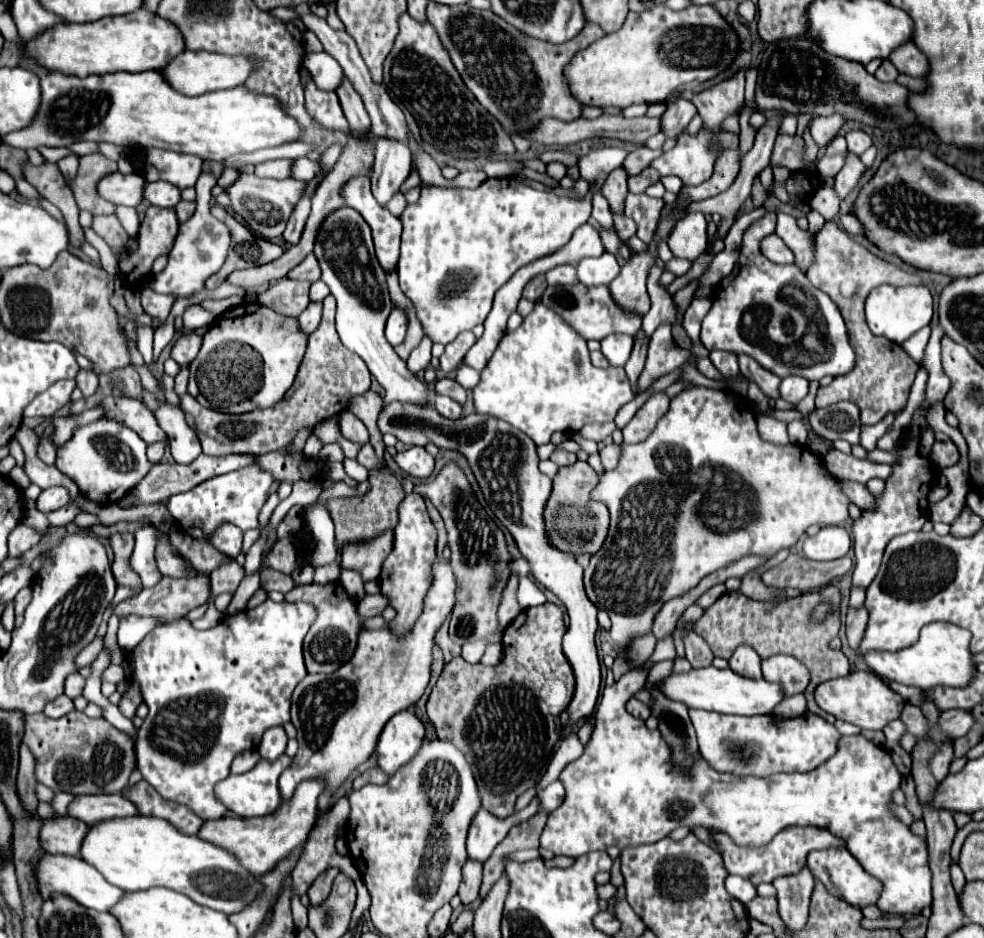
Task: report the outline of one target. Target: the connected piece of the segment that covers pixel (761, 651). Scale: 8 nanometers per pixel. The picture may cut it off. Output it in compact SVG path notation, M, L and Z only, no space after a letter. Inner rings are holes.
M829 584L829 586L821 588L819 592L805 592L797 598L781 602L781 604L765 604L765 602L749 600L741 592L725 592L711 608L707 608L703 612L703 616L693 626L693 632L699 634L709 644L709 648L713 650L715 656L725 658L725 660L729 660L733 650L741 644L753 646L761 658L767 658L773 654L789 654L789 656L801 660L811 672L811 684L805 692L809 712L815 712L833 724L835 718L831 714L817 710L813 692L821 682L839 678L839 676L847 676L851 670L847 656L839 650L829 648L829 640L833 636L837 636L839 626L841 626L839 604L841 604L841 592L839 592L839 586L835 586L835 584ZM817 604L831 606L829 616L825 616L825 620L821 620L821 622L813 622L813 610Z

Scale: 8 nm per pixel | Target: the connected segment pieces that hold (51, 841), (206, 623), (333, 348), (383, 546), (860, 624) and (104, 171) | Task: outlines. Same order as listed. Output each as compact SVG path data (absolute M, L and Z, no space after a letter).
M57 816L55 820L43 820L41 846L49 854L79 856L81 844L89 832L89 826L71 816Z
M211 592L211 594L209 594L209 600L207 600L207 612L205 612L205 616L203 616L201 620L193 622L193 626L195 626L197 630L207 630L207 628L217 626L217 624L221 622L221 618L223 618L223 614L217 612L217 608L215 608L215 598L213 598L213 592Z
M327 296L323 302L321 324L309 336L307 352L297 372L295 384L289 388L285 398L279 404L275 404L275 408L253 410L241 416L229 416L229 414L203 408L191 394L181 396L181 408L187 412L187 422L191 428L195 428L199 434L203 432L207 438L215 440L217 444L229 446L227 452L219 450L219 454L241 454L241 452L267 454L287 446L301 428L305 426L313 428L317 420L325 420L329 416L345 412L349 406L349 400L357 394L367 392L369 386L371 386L371 374L365 368L365 362L355 352L349 352L337 336L335 298Z
M385 532L385 536L379 536L369 544L349 544L349 548L341 550L341 568L359 572L363 582L377 580L381 560L385 560L389 548L393 548L393 532Z
M865 606L847 610L847 622L845 622L845 626L847 626L847 640L849 640L853 650L857 650L861 640L863 640L863 632L867 628L867 620L869 620L869 612L867 612Z
M99 152L79 158L77 176L69 182L69 188L73 190L77 206L81 210L85 210L85 212L89 212L93 216L115 214L115 204L107 202L97 192L99 180L103 180L105 176L109 176L113 172L117 172L117 162L105 158Z

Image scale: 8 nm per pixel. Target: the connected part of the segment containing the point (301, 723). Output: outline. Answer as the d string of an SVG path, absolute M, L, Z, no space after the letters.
M437 554L433 562L433 582L423 600L423 612L405 636L395 634L389 624L379 630L363 630L349 662L331 674L307 674L297 684L291 698L291 722L297 728L299 752L291 768L279 778L283 800L293 796L301 780L321 776L327 780L327 790L325 796L321 796L319 812L327 812L333 792L373 754L387 720L417 704L431 678L435 636L455 608L455 592L457 578L451 562L443 554Z

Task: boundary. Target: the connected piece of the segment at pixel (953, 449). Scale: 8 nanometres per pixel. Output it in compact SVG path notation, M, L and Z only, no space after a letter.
M935 442L931 448L931 462L937 468L949 468L959 462L959 450L953 442Z

